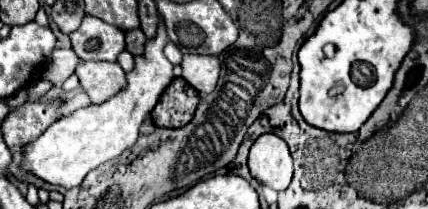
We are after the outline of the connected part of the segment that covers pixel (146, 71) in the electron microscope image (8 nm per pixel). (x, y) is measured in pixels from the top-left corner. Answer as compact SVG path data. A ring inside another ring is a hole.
M160 21L156 37L146 41L144 55L138 55L134 59L136 61L134 69L126 73L126 85L108 101L82 107L54 121L38 139L26 145L24 169L52 185L72 189L78 187L92 169L96 169L106 161L116 159L122 151L130 149L138 139L138 129L142 121L154 109L160 93L174 79L172 63L164 55L166 43L168 43L166 25L164 21Z

